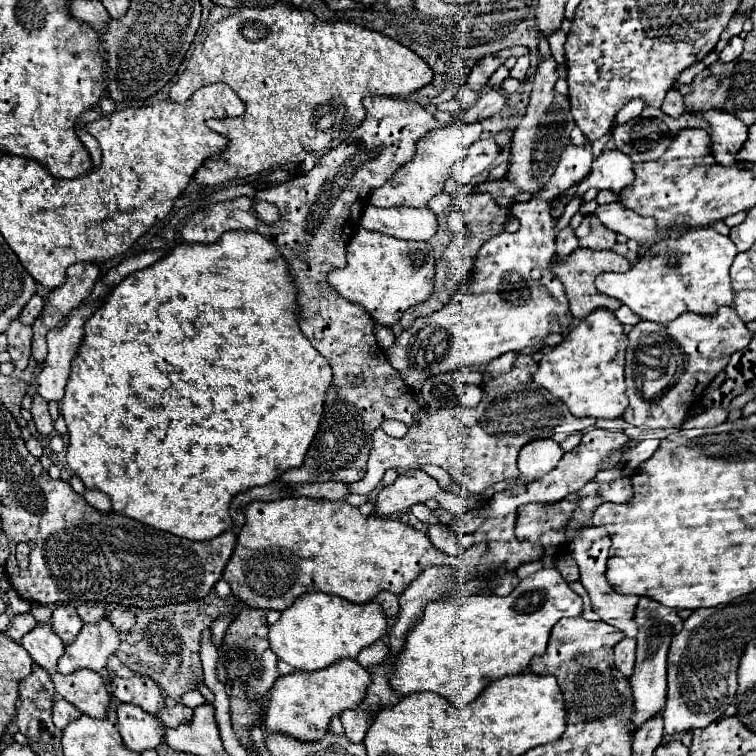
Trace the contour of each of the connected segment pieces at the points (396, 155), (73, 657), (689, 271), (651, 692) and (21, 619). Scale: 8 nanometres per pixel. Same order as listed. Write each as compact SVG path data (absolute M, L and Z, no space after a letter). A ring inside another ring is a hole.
M365 97L363 107L367 111L363 123L349 135L347 141L341 141L335 149L327 151L319 157L315 167L303 175L297 175L285 183L279 183L275 187L267 187L255 193L255 197L237 197L233 201L215 203L205 209L195 211L195 215L187 221L187 225L181 229L183 243L215 243L223 233L227 231L253 231L263 235L267 241L271 241L287 265L291 267L291 277L297 287L297 307L299 307L299 327L309 337L313 347L329 361L333 369L333 381L325 395L325 407L321 415L319 431L307 451L307 457L299 469L291 469L289 473L281 475L283 483L325 483L325 481L343 481L353 483L359 481L365 475L369 451L371 451L371 435L373 431L385 421L385 419L397 419L405 425L413 423L413 413L419 411L419 405L415 403L415 393L405 385L405 381L397 375L397 371L391 367L387 357L383 357L381 347L375 339L375 321L373 317L357 303L349 303L337 295L331 285L327 283L327 273L333 267L343 267L347 257L345 249L351 237L359 229L361 211L363 205L369 199L371 189L381 187L403 163L411 161L415 155L415 143L429 131L441 129L447 123L439 123L423 105L409 99L395 99L395 97ZM255 201L267 201L279 209L279 221L275 223L263 223L253 205Z
M107 619L93 625L83 625L77 639L67 645L63 657L59 657L57 671L63 675L71 675L79 669L101 673L107 665L109 655L113 655L117 647L119 633Z
M689 229L675 239L655 243L627 273L601 273L595 279L599 293L619 299L641 319L667 325L677 315L693 311L711 315L721 305L733 305L729 267L737 255L733 241L713 229Z
M641 597L635 609L633 617L635 625L639 627L637 633L637 663L635 671L629 679L633 689L633 701L635 701L635 713L633 713L633 727L645 723L653 715L657 715L665 707L665 695L667 695L667 651L671 645L673 635L679 633L683 627L681 617L677 615L677 609L665 607L649 597Z
M19 613L19 615L15 615L13 619L11 619L11 625L9 625L9 629L7 629L7 637L11 637L13 641L19 641L27 631L31 631L33 627L37 625L37 621L35 621L35 617L31 615L31 613Z

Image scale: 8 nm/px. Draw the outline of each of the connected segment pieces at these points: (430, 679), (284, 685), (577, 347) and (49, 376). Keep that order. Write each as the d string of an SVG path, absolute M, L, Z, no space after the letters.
M555 567L529 575L507 597L447 595L445 599L431 601L423 611L423 619L407 635L405 651L401 651L401 659L397 659L397 671L393 671L393 689L401 695L415 691L435 691L453 705L465 707L487 687L487 683L505 675L523 673L529 667L531 657L545 653L553 625L565 617L577 619L581 617L581 611L581 597L567 587L567 581Z
M339 659L321 671L295 671L281 675L267 693L265 729L271 733L289 733L301 741L315 741L323 737L323 731L327 731L333 715L339 715L343 709L353 709L357 703L361 703L369 683L371 679L367 669L353 659Z
M595 309L577 327L573 327L559 345L543 355L537 363L537 371L533 373L533 381L563 399L569 411L577 417L621 417L627 407L623 379L626 348L627 335L613 311Z
M95 301L93 305L81 305L77 309L73 309L67 319L63 319L55 329L51 329L47 333L47 345L49 345L49 355L43 363L43 369L35 381L35 387L37 387L37 393L47 399L47 401L61 401L63 399L63 391L65 391L65 385L67 385L67 379L69 379L69 369L71 369L71 359L75 357L77 353L77 347L83 339L83 323L87 321L87 317L91 317L91 313L101 305L101 301Z

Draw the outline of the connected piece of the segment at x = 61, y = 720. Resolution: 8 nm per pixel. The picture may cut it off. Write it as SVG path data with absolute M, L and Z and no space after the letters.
M63 699L55 701L51 711L53 711L53 723L55 723L55 727L59 727L59 729L65 729L67 723L75 721L77 717L81 717L81 711L79 711L75 705L69 705L69 703L63 701Z

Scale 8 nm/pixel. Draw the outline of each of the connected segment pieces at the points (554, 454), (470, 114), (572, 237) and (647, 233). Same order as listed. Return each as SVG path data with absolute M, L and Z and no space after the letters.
M535 439L519 451L519 473L525 481L535 481L557 467L563 449L553 439Z
M485 87L481 97L477 99L477 103L467 109L463 121L465 123L475 123L475 121L489 119L489 117L497 115L503 107L507 107L507 97L501 91L501 87Z
M571 225L563 227L557 235L557 249L555 249L555 257L565 257L567 253L571 253L573 249L577 249L579 243L577 243L577 235L573 231Z
M619 203L599 205L595 215L601 219L605 227L609 227L615 233L627 235L637 243L653 243L655 239L661 237L661 229L657 227L655 219L645 219L635 211L621 207Z

